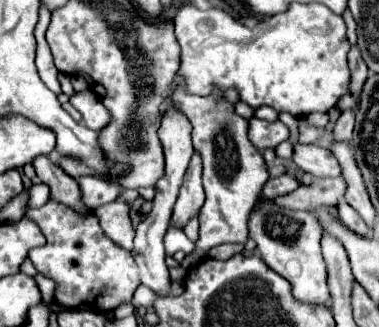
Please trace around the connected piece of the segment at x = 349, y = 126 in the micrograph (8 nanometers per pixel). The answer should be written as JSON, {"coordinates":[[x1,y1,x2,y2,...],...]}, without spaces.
{"coordinates":[[343,110,337,124,335,124,335,134,341,140,351,140,353,134,353,124,355,124,355,110]]}

